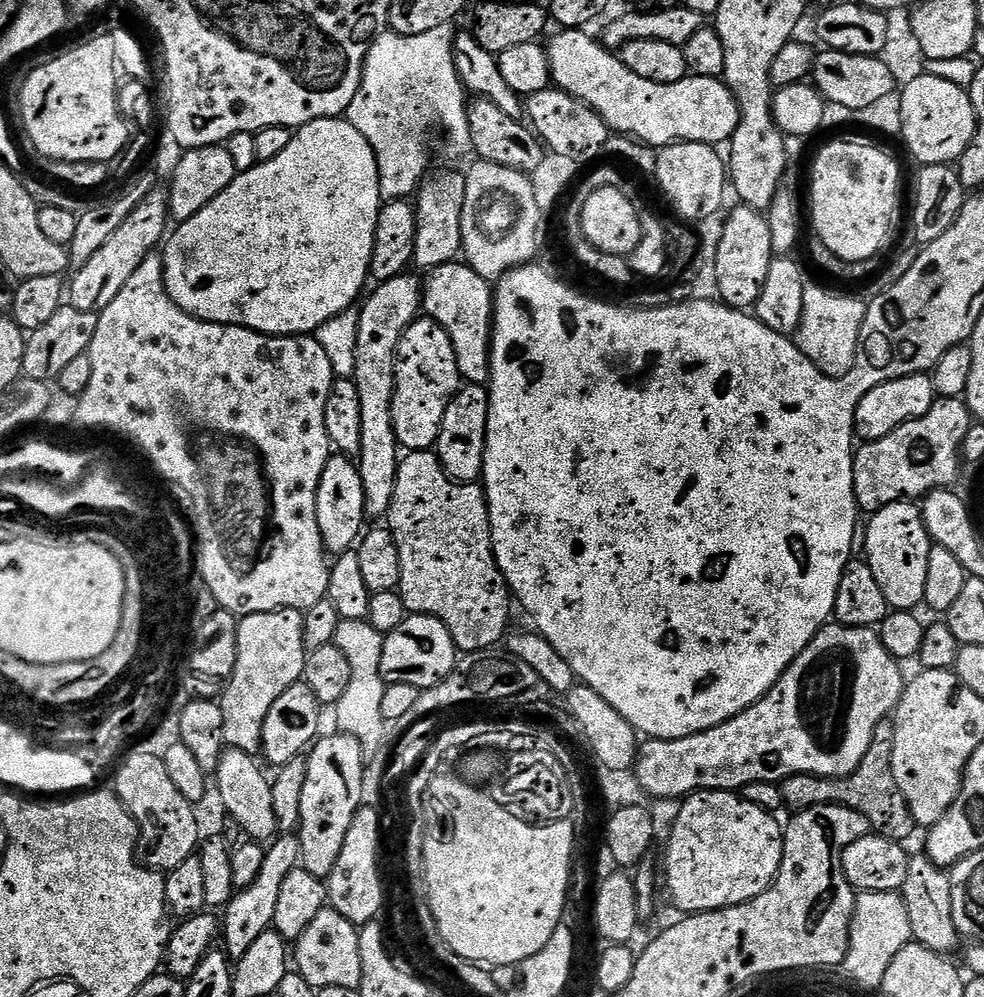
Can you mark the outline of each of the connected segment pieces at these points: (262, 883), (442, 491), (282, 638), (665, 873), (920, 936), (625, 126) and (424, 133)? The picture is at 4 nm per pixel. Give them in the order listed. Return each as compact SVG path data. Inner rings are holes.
M280 834L267 845L262 870L258 872L258 878L249 888L239 889L233 895L232 900L222 912L222 944L227 955L233 961L240 960L246 950L258 934L269 931L272 928L274 909L278 906L278 894L282 890L282 882L300 864L300 838L296 834ZM284 835L284 836L283 836ZM228 947L228 948L227 948Z
M435 451L408 452L396 471L394 498L386 517L386 527L398 546L402 562L399 593L408 614L433 616L450 630L461 653L486 652L509 635L508 619L514 609L514 597L494 558L488 499L479 483L458 484L447 476Z
M283 608L277 612L250 614L237 623L238 658L234 662L234 674L228 679L218 703L222 710L222 734L227 747L237 748L253 754L260 752L262 738L262 722L266 722L266 714L270 706L281 694L285 694L290 686L302 680L306 649L304 646L304 617L295 608Z
M693 792L680 805L680 813L677 821L674 822L673 832L669 836L667 844L662 848L662 880L666 885L668 883L668 896L672 899L672 904L676 908L681 908L681 913L691 914L693 912L713 912L719 908L729 908L730 906L738 906L750 902L754 898L758 898L758 894L762 894L773 880L776 879L780 863L784 857L784 833L782 824L776 821L777 817L771 812L762 810L758 806L754 806L754 802L746 802L743 795L736 792Z
M914 854L911 855L909 873L906 874L900 893L907 906L913 939L935 952L951 953L950 950L960 942L960 935L953 920L951 877L937 867L926 854Z
M560 30L552 41L547 41L548 61L552 71L552 84L561 88L566 94L586 102L603 118L613 133L630 136L642 144L650 144L659 150L668 144L679 144L680 141L702 142L713 146L727 145L734 130L738 130L740 107L734 94L723 79L702 77L689 74L678 82L659 84L650 82L650 78L638 78L620 61L615 51L604 47L599 39L591 40L584 30Z
M443 24L434 30L426 30L426 34L413 36L385 30L368 51L358 94L354 94L346 118L354 130L358 130L358 134L370 142L370 150L374 150L380 175L380 194L385 201L408 200L417 191L420 181L430 168L428 143L432 136L428 131L431 128L441 128L445 138L456 148L467 149L471 145L466 89L456 73L452 53L452 43L456 41L457 33L452 30L452 24Z

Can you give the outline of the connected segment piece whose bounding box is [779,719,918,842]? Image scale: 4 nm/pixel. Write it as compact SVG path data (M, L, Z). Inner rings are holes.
M891 719L878 722L878 730L874 730L874 738L870 742L870 750L866 750L866 758L849 776L842 778L826 778L825 776L811 776L798 774L788 776L780 781L782 798L785 805L792 810L818 806L819 804L841 804L850 810L858 810L870 825L871 831L878 836L885 836L891 840L908 842L912 831L917 831L917 824L910 814L910 806L906 798L902 798L902 790L898 790L898 782L894 782L894 730L895 723Z

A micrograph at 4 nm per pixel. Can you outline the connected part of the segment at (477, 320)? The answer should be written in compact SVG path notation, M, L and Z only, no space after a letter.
M458 260L431 269L427 276L429 278L422 286L423 313L429 319L438 321L449 334L461 379L467 383L485 385L489 380L492 314L495 308L491 283L467 263Z

